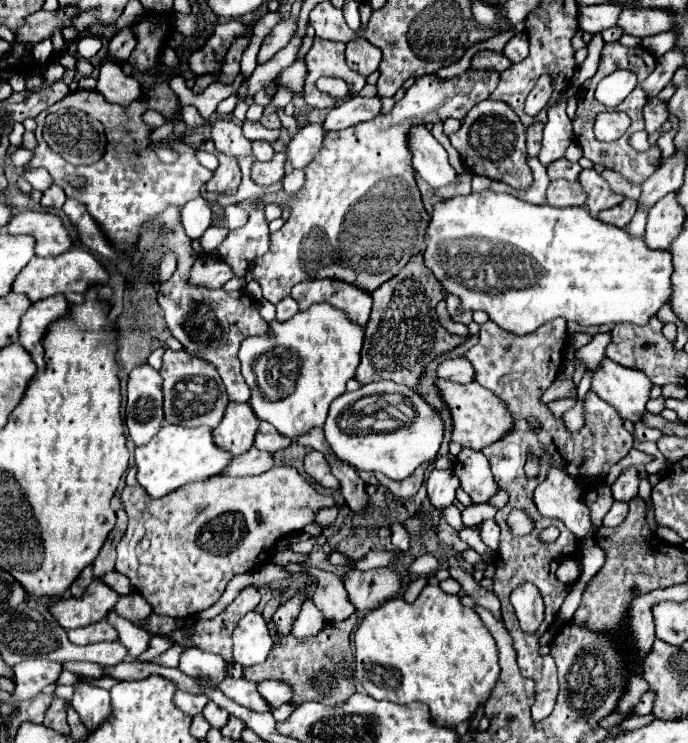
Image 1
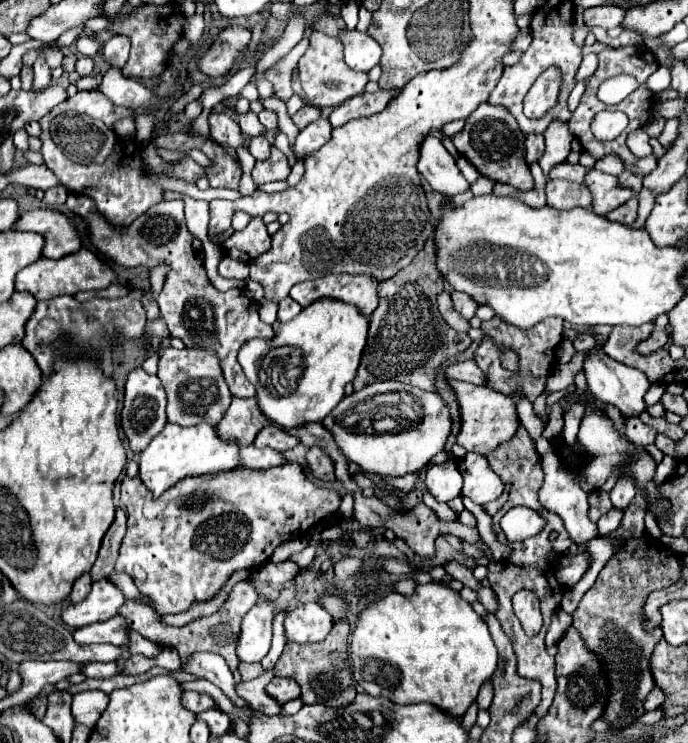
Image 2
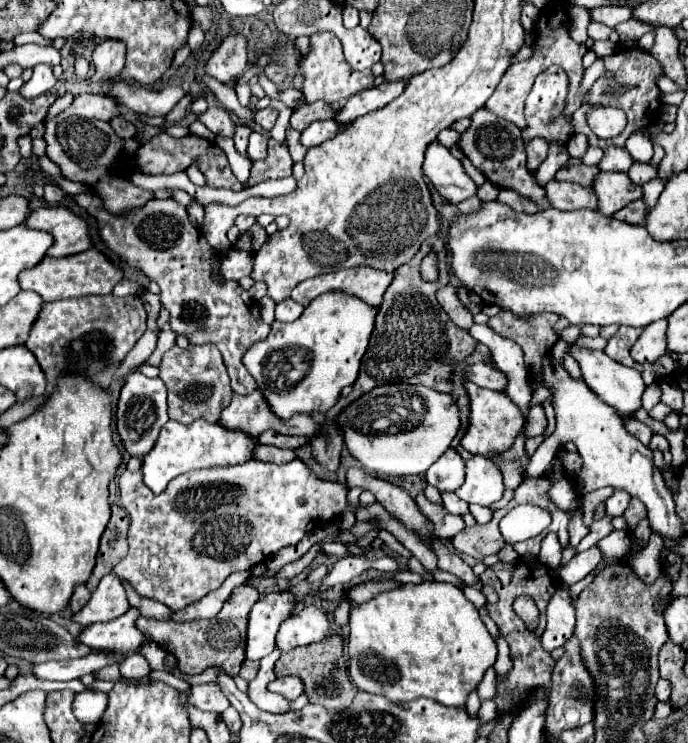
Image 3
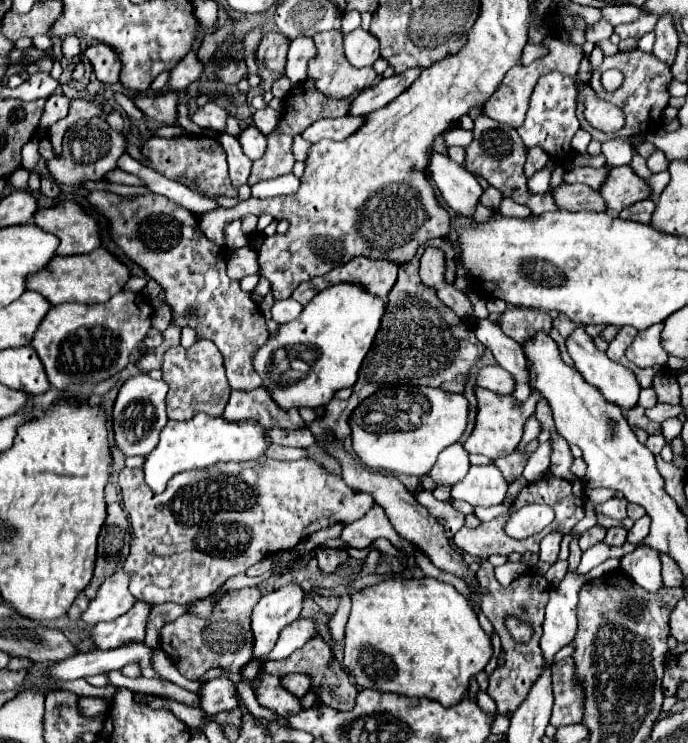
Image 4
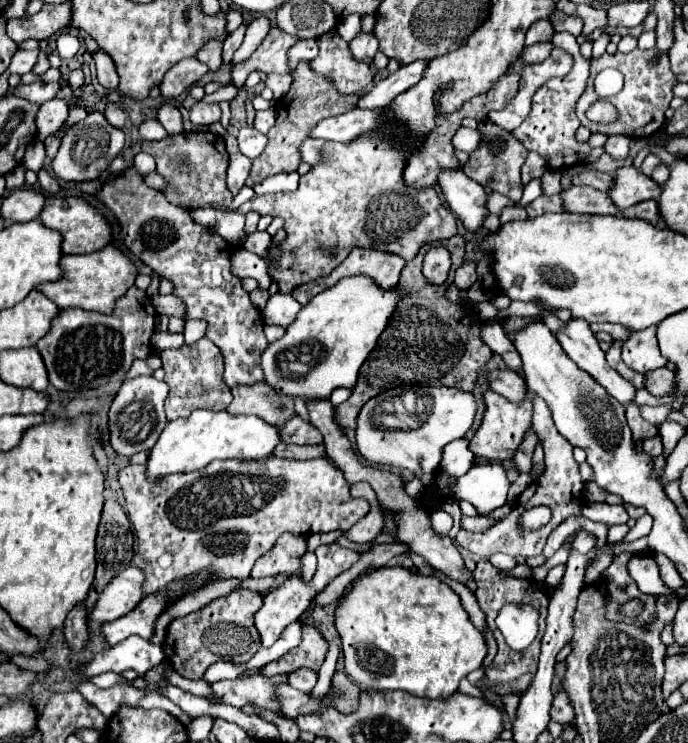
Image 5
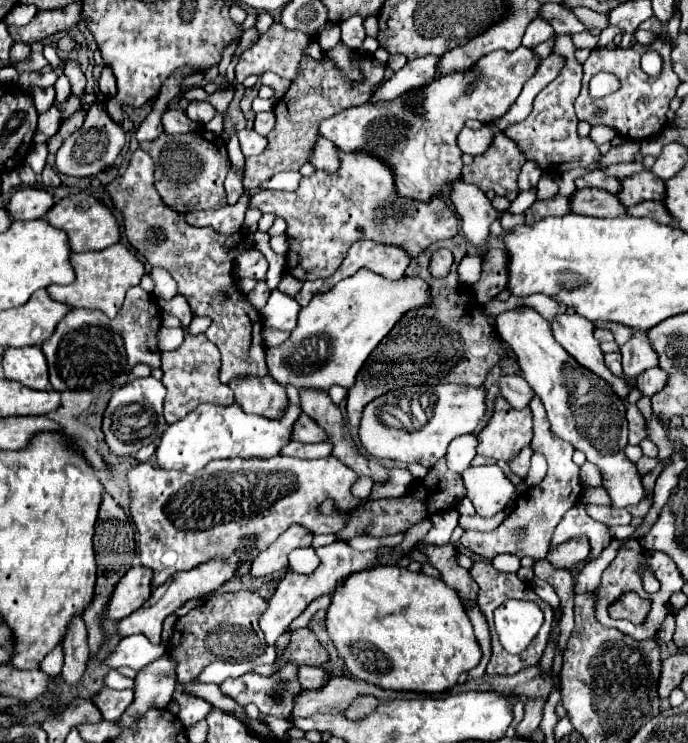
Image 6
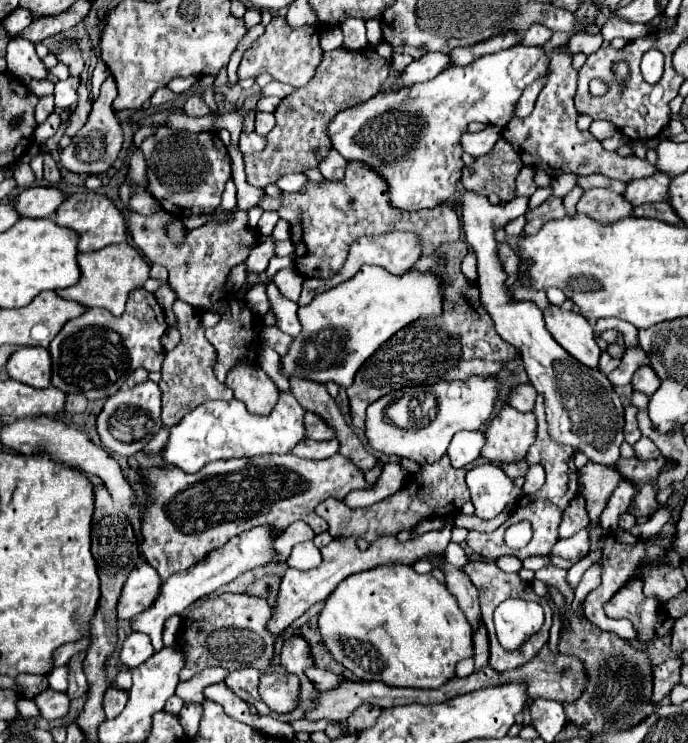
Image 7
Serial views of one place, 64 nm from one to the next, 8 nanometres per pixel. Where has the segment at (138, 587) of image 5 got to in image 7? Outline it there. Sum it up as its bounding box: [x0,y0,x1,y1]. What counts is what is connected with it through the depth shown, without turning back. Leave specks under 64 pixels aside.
[120,562,162,620]

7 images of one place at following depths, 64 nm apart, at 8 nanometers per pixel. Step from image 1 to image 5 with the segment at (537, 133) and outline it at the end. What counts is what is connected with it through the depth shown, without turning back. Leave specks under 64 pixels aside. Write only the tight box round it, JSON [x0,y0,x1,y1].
[522,152,546,184]

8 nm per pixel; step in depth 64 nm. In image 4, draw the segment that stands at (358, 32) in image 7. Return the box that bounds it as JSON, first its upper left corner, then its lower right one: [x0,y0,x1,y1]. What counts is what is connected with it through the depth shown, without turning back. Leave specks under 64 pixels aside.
[342,12,360,34]

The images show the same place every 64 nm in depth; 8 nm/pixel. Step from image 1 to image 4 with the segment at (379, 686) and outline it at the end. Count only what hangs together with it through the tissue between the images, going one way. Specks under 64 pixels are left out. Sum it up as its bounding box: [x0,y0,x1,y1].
[344,578,490,706]

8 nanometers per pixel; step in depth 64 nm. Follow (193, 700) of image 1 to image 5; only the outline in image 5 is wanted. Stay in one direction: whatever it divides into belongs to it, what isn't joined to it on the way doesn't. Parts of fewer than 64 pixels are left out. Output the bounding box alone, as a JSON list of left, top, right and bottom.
[212,674,288,714]

